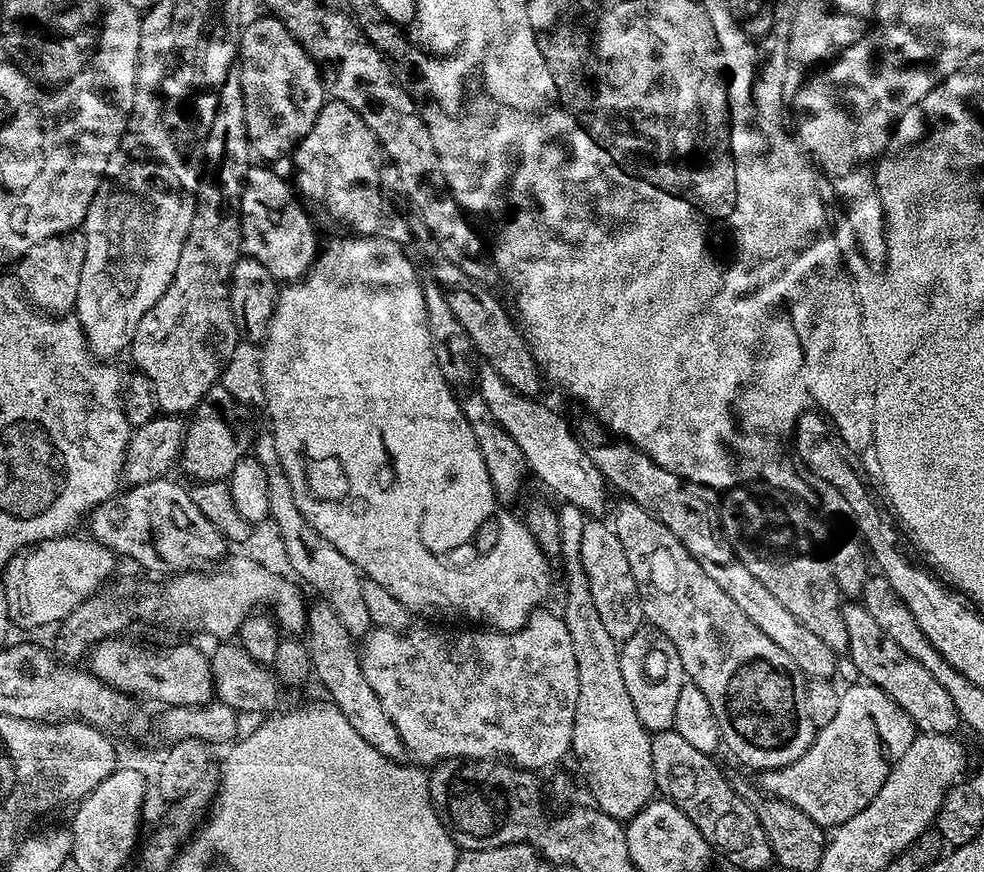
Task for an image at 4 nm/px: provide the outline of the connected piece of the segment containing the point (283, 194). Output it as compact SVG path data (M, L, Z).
M249 167L240 195L240 242L243 251L254 257L278 282L301 280L316 260L317 225L293 185L275 172L275 167Z

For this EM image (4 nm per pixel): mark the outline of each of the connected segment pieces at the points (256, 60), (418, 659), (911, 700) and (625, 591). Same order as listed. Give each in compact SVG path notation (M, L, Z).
M263 14L257 20L241 27L238 32L238 71L242 78L242 94L246 106L246 134L248 146L253 153L261 156L261 161L276 162L296 151L298 142L310 134L318 114L322 110L326 93L320 77L320 69L316 67L310 54L286 30L286 26L277 16Z
M534 610L529 614L528 621L523 624L519 632L498 632L495 630L485 630L480 626L468 626L472 628L416 628L409 627L403 632L395 632L394 630L386 630L385 628L373 627L372 631L362 640L362 651L360 652L360 665L362 666L362 674L366 674L366 682L370 682L374 694L378 694L378 702L382 702L382 706L386 710L386 714L390 714L390 718L394 722L394 726L398 730L398 734L404 743L404 751L409 757L413 756L415 763L420 766L435 766L441 760L490 760L493 758L503 758L507 763L516 765L517 768L525 770L541 770L540 768L548 768L551 764L556 764L565 755L566 757L572 751L572 735L574 734L574 710L578 706L578 661L574 658L574 642L570 642L570 630L566 630L566 622L563 615L552 612L544 612L545 610Z
M848 602L842 607L842 618L846 622L846 635L850 637L848 643L847 657L851 667L861 672L863 679L867 683L878 686L887 696L892 696L910 714L910 718L915 722L917 729L921 733L943 732L945 734L955 733L961 727L960 715L954 706L950 694L942 690L942 685L934 679L934 674L922 666L898 642L893 642L886 635L886 630L870 618L870 610L864 608L863 603Z
M600 518L586 519L586 527L582 530L582 570L586 570L594 607L598 609L610 638L623 642L630 638L630 634L645 627L638 582L634 582L634 574L630 574L626 550L622 550L622 542L618 542L618 534L614 534L611 523Z

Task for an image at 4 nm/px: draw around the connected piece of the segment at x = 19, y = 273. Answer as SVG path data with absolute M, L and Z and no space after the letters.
M79 231L66 232L62 236L46 238L46 242L38 242L34 250L30 250L15 265L14 275L28 300L39 311L45 314L68 314L75 309L78 298L78 282L82 279L82 262L86 258L86 246L83 235Z

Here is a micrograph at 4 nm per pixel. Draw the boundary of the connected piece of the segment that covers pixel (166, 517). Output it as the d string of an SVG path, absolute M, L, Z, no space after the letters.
M172 478L125 487L119 494L111 496L106 502L93 508L86 517L87 524L91 539L115 552L117 557L129 556L134 563L141 564L148 572L179 574L208 570L219 565L230 548L224 536L218 534L218 530L214 530L214 525L202 515L202 510L194 506L191 491L187 487L175 484Z

